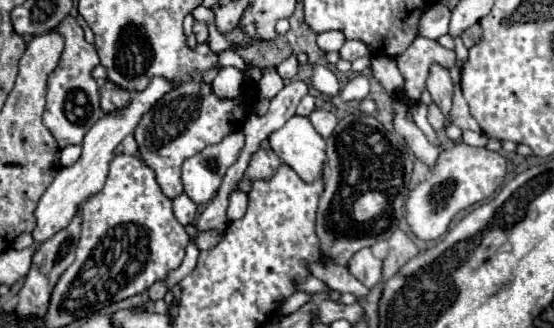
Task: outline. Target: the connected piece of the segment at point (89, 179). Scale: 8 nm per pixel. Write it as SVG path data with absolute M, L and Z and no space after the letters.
M154 78L150 80L150 86L142 92L132 92L132 98L130 98L130 104L126 108L120 108L120 110L114 110L110 114L104 114L92 128L90 132L86 134L84 142L82 142L82 156L78 162L74 162L72 166L68 168L60 168L58 170L58 176L54 178L54 182L48 186L48 190L44 192L44 196L40 198L38 202L38 208L36 208L36 228L32 232L32 238L34 242L46 242L50 236L54 236L58 230L66 228L66 224L70 224L70 220L74 218L74 214L78 212L78 208L94 194L98 194L106 182L106 176L108 176L108 164L114 156L114 150L116 146L128 136L134 132L134 128L138 126L142 114L146 110L150 110L156 100L160 100L166 92L170 92L174 88L174 82L170 80L162 80L162 78Z

